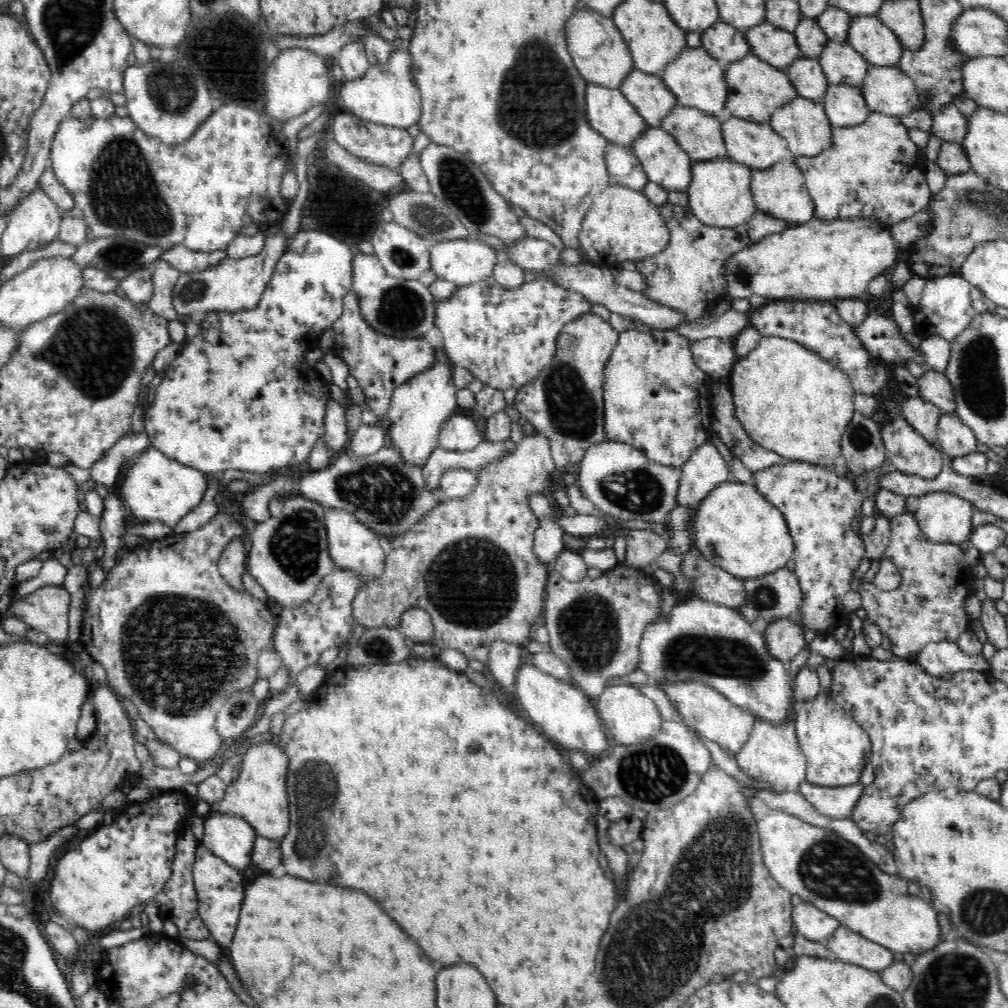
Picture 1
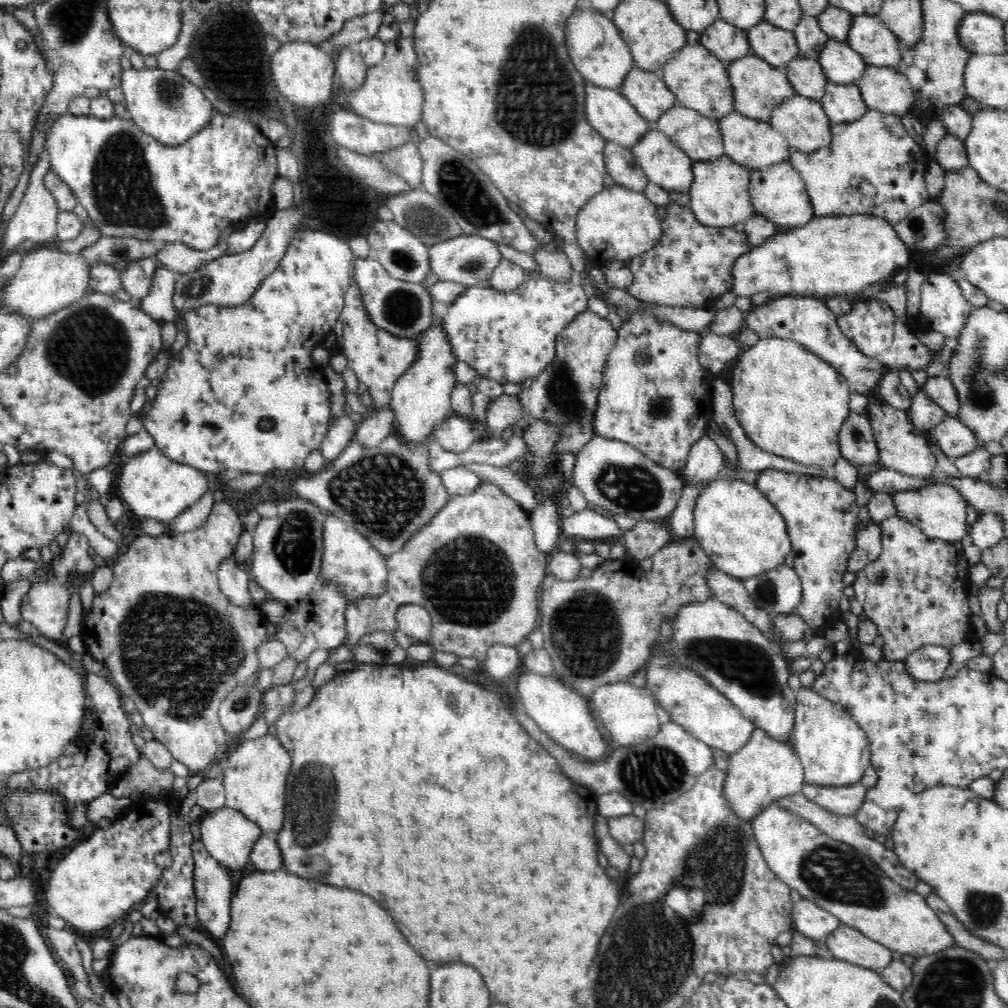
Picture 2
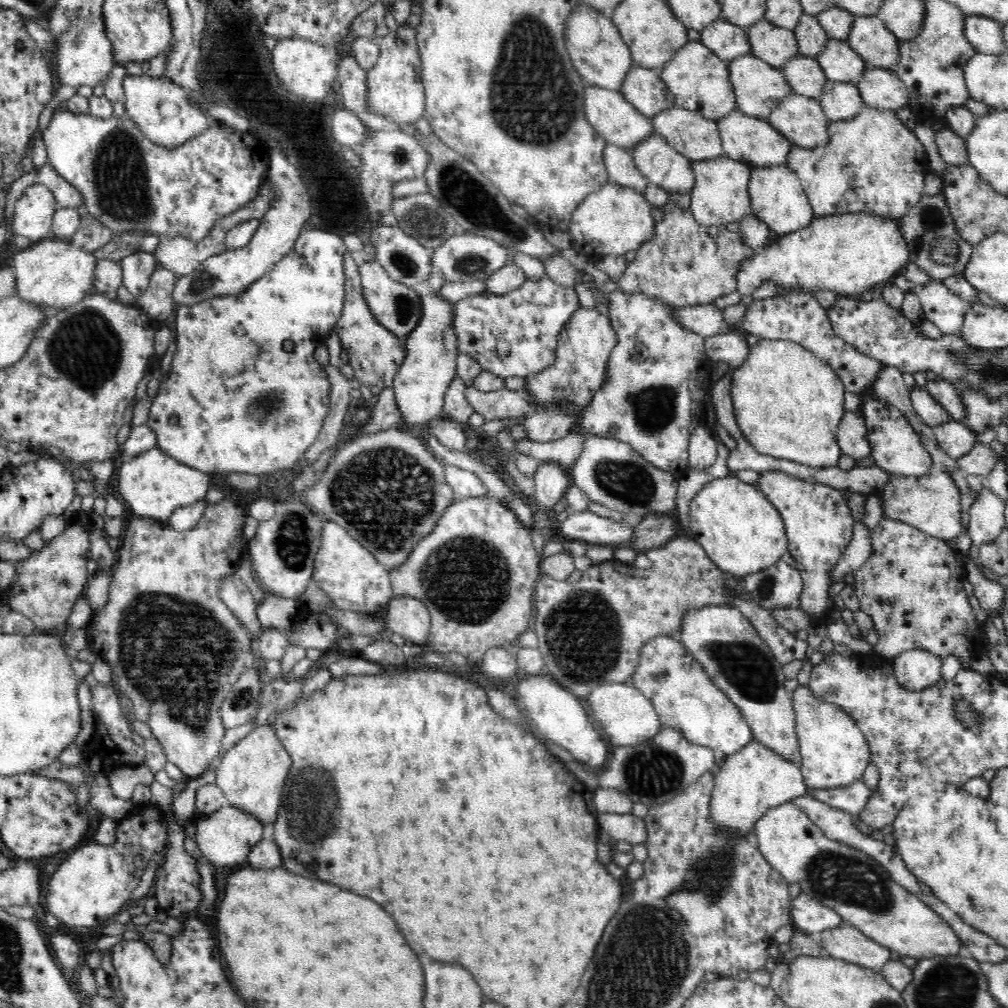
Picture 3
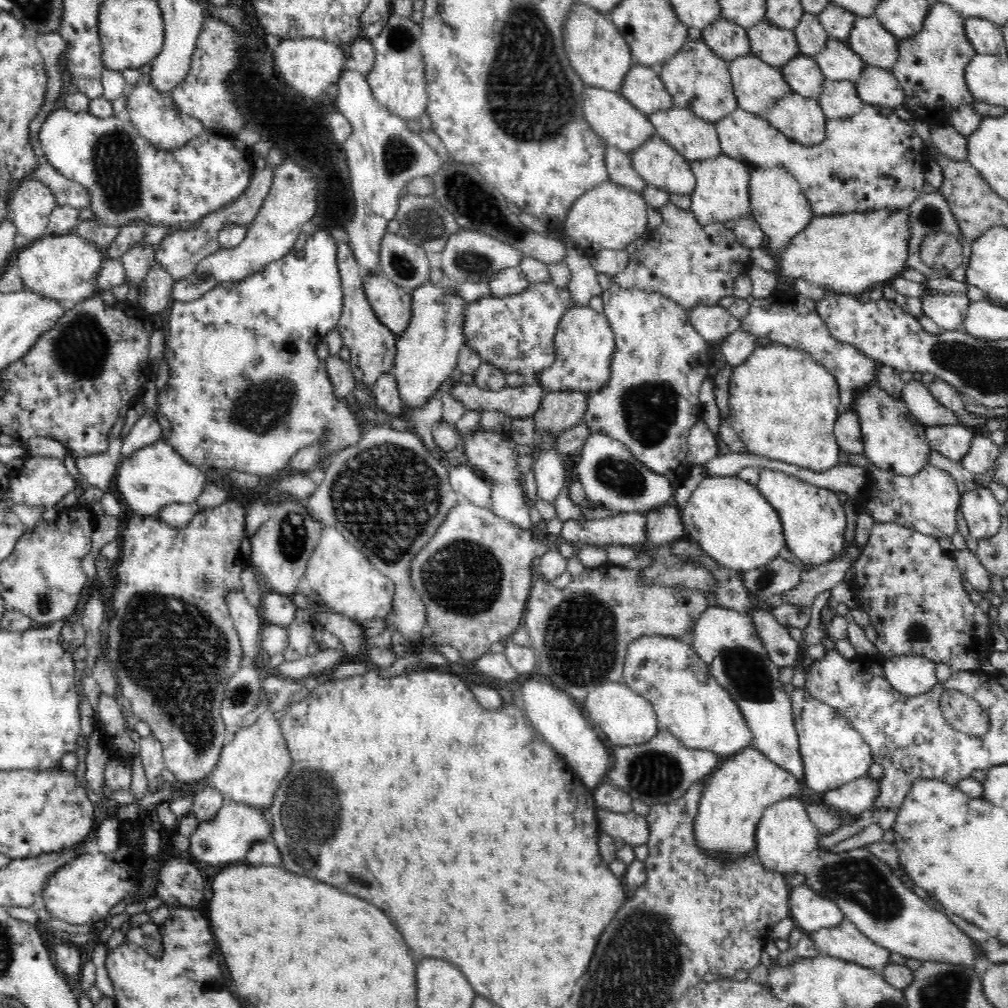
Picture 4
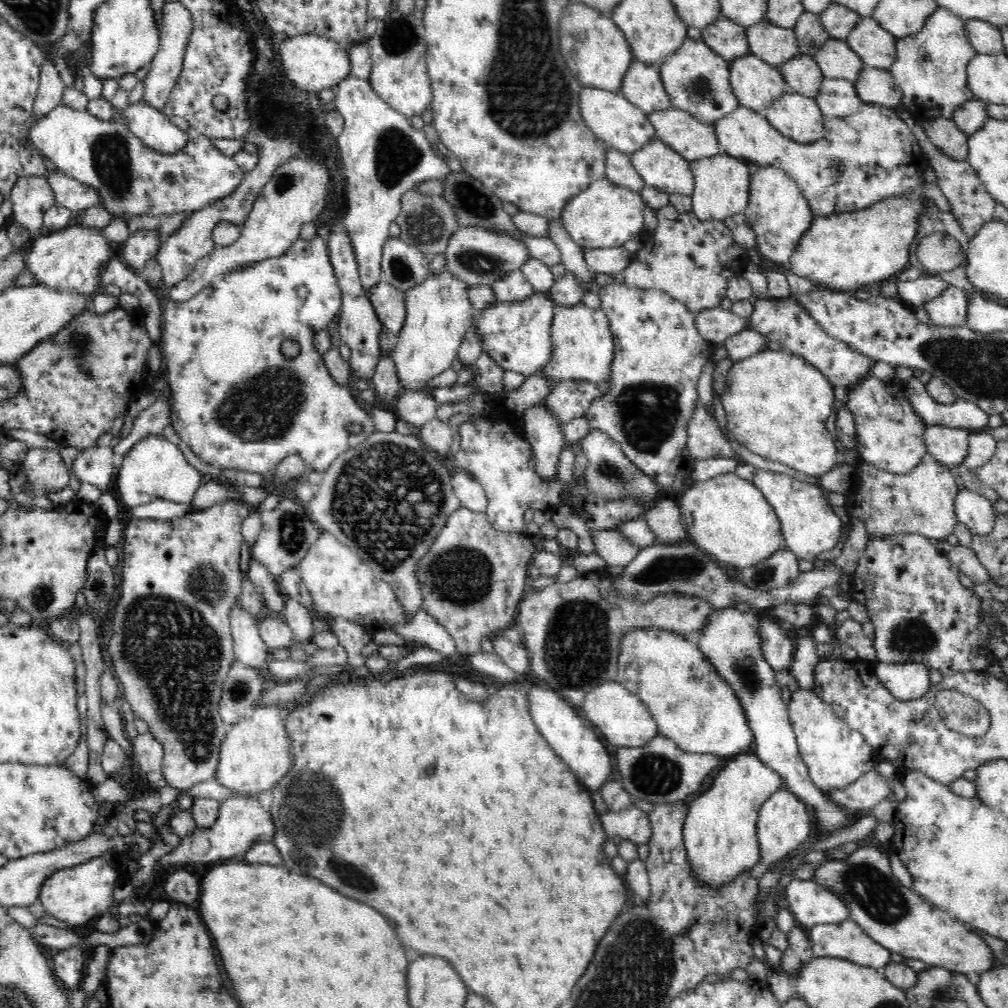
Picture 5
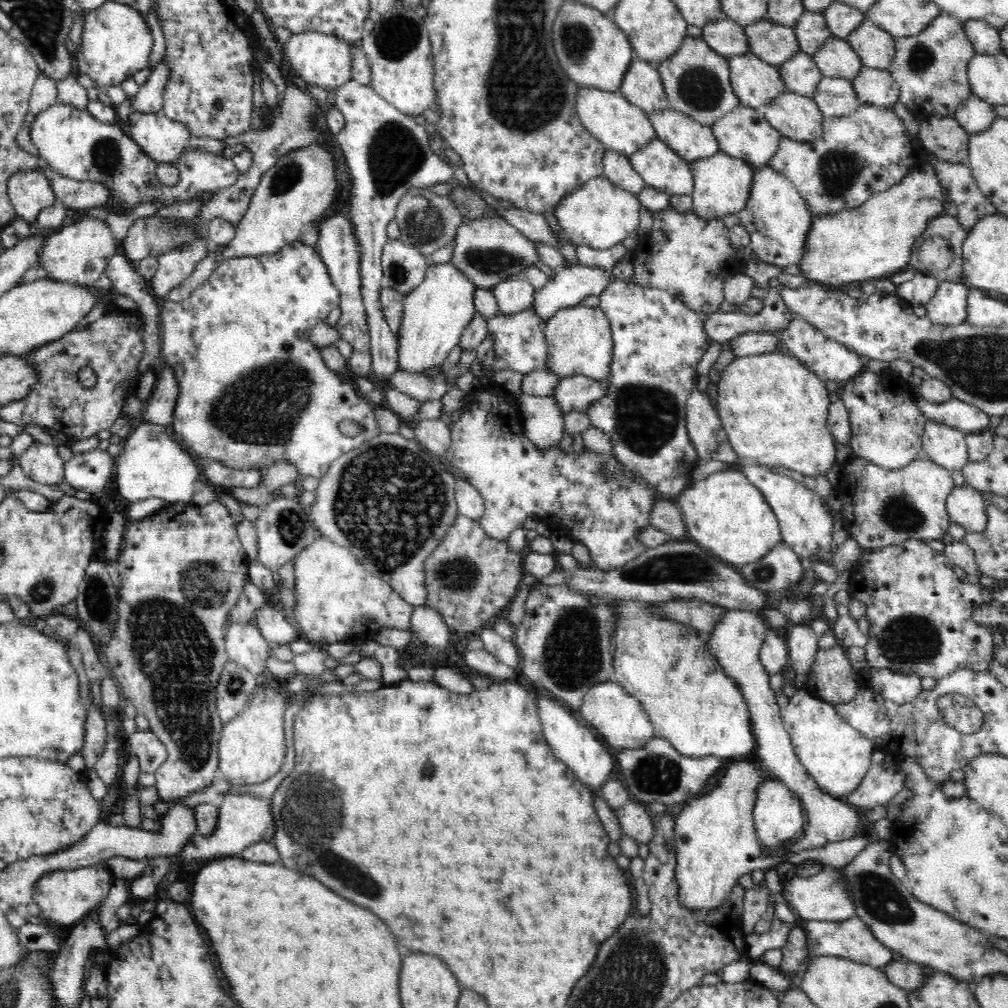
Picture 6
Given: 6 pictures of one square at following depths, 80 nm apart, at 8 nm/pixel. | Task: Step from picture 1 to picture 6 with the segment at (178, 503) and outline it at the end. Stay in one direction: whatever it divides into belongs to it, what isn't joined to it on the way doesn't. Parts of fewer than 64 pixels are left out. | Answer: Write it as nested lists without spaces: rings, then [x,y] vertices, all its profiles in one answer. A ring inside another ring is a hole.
[[[136,419],[133,430],[126,437],[122,452],[115,458],[115,463],[114,480],[117,490],[130,504],[146,498],[162,498],[165,502],[174,504],[194,501],[195,486],[199,479],[199,461],[172,439],[169,427]]]

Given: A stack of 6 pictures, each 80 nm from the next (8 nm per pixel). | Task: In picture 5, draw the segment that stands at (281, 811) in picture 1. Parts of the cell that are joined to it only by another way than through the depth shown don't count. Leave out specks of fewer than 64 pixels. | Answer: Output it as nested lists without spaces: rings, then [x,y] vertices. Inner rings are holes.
[[[256,704],[254,707],[251,708],[250,712],[244,716],[244,718],[240,719],[238,723],[235,723],[232,726],[228,726],[227,736],[224,738],[223,742],[221,743],[221,748],[219,751],[219,763],[217,766],[217,770],[215,773],[214,778],[220,783],[220,785],[230,789],[232,794],[242,794],[242,795],[258,795],[260,792],[265,790],[270,790],[274,788],[274,785],[278,783],[283,777],[286,777],[286,774],[289,774],[291,770],[292,764],[290,763],[290,750],[291,750],[291,743],[288,739],[288,734],[285,728],[285,711],[286,708],[282,707],[281,705],[262,705],[258,707]]]

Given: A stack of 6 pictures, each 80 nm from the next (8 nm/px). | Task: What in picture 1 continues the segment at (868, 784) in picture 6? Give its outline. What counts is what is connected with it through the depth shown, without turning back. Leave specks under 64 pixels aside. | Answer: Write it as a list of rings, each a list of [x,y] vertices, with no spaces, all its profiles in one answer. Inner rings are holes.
[[[802,782],[799,791],[820,813],[831,819],[850,819],[864,786],[859,782],[846,787],[829,788]]]

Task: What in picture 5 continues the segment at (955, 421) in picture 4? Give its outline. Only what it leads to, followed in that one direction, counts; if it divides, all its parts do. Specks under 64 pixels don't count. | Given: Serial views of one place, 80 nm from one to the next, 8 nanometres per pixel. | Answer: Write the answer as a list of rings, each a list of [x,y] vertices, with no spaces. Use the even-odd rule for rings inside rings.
[[[911,377],[904,384],[906,398],[927,425],[933,423],[968,429],[971,432],[988,430],[988,413],[973,402],[956,398],[954,402],[943,405],[930,397],[930,394],[926,392],[926,385],[922,384],[918,378]]]

